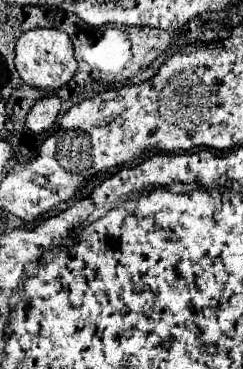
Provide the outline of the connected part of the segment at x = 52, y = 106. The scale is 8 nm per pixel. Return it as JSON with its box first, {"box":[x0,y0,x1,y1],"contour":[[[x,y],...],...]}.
{"box":[26,94,60,134],"contour":[[[56,94],[40,98],[26,116],[26,126],[34,134],[44,134],[54,124],[56,116],[60,112],[60,98]]]}

